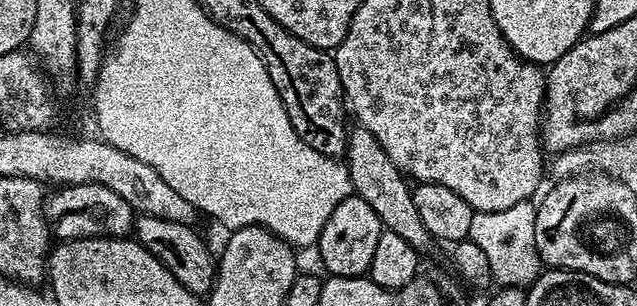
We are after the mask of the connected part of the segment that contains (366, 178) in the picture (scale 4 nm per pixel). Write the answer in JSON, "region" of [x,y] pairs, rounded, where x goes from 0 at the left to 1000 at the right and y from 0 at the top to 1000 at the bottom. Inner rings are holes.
{"region":[[[557,408],[546,425],[542,529],[556,634],[564,637],[584,676],[586,696],[592,696],[592,709],[601,725],[603,745],[642,788],[642,801],[648,801],[651,820],[669,827],[680,804],[680,784],[673,748],[661,735],[655,683],[648,683],[647,601],[633,562],[623,552],[623,539],[611,526],[611,500],[604,500],[604,487],[592,474],[592,448],[586,448],[579,422]]]}

